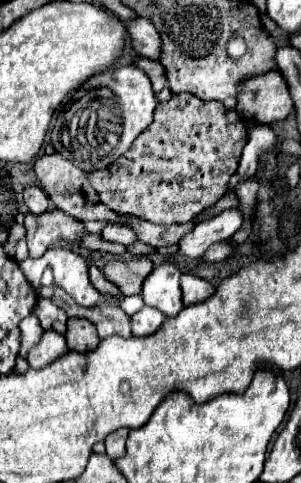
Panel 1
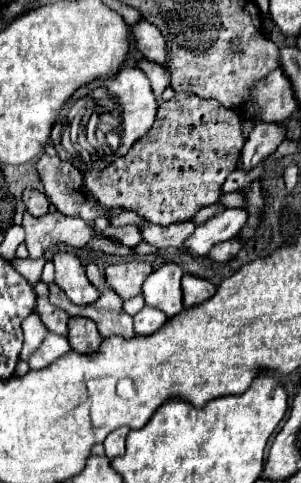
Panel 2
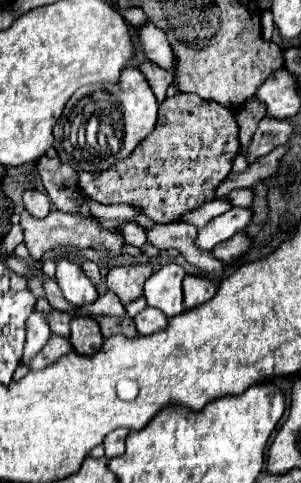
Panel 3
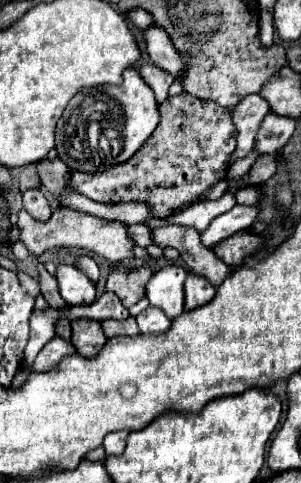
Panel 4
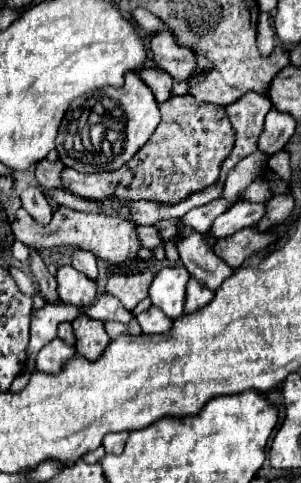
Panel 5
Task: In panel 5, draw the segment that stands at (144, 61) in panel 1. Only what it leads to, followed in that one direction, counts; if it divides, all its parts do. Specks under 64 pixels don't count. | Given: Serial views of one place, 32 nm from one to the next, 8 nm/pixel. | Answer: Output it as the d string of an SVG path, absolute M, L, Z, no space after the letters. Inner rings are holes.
M142 68L140 78L146 82L146 86L154 92L154 98L158 104L164 104L166 100L172 98L172 86L174 80L168 72L162 68Z

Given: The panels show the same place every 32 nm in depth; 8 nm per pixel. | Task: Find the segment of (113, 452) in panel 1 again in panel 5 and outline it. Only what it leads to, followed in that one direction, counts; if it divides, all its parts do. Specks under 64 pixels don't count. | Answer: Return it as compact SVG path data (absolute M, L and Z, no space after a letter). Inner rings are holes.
M118 432L118 434L106 434L102 446L106 448L106 454L120 454L124 450L124 444L128 440L128 432Z

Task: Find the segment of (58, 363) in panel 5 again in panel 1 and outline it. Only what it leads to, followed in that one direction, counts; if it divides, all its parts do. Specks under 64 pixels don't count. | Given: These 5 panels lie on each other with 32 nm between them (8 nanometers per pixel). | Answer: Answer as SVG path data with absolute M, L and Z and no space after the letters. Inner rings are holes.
M44 332L40 344L30 350L28 364L30 364L30 368L44 368L66 352L68 352L68 344L66 344L66 338L62 334Z

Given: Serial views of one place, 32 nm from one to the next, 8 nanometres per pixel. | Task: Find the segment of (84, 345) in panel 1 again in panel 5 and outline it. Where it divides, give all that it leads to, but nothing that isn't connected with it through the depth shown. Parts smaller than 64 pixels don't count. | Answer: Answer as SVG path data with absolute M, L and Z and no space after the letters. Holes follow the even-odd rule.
M82 314L72 322L72 326L74 326L74 334L76 334L78 354L88 360L98 360L98 356L110 344L110 338L104 330L104 322Z

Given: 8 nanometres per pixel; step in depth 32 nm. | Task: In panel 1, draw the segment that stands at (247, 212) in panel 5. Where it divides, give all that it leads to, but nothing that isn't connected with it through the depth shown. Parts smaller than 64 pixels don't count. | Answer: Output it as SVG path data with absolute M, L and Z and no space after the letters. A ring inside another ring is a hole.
M238 208L224 210L210 220L198 222L194 230L188 236L184 236L184 240L180 240L178 248L184 256L202 258L212 244L230 240L238 232L242 222L244 222L244 216Z

